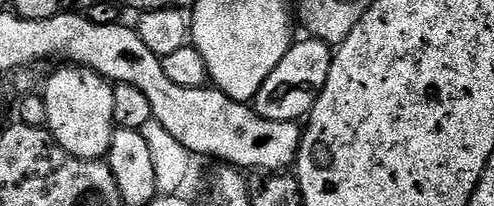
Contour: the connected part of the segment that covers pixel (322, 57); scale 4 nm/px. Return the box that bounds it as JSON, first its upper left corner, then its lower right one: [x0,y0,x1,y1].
[255,38,333,121]

